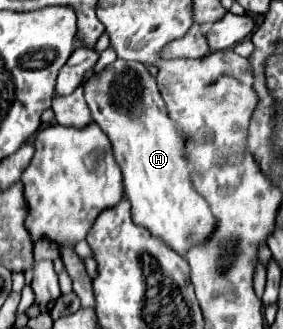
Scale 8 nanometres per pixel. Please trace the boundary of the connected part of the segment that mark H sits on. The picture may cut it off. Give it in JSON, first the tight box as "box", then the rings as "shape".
{"box":[84,60,216,256],"shape":[[[116,60],[108,64],[96,78],[90,78],[88,82],[84,82],[84,96],[90,106],[92,120],[106,132],[106,136],[112,142],[114,158],[124,176],[124,194],[132,204],[134,224],[148,228],[148,232],[164,240],[168,248],[172,248],[180,256],[186,256],[186,252],[192,246],[204,244],[216,228],[216,218],[210,212],[210,206],[206,204],[206,200],[192,184],[192,164],[184,154],[184,140],[176,130],[174,120],[170,120],[166,112],[162,94],[158,92],[156,78],[140,62]]]}

